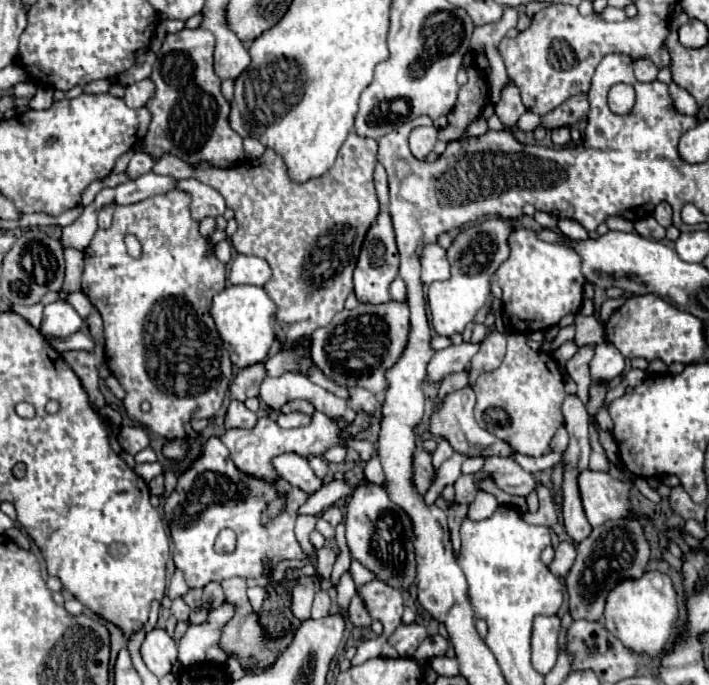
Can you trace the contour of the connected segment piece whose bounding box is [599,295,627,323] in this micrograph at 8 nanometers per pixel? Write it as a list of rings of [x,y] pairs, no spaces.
[[[623,295],[623,297],[617,297],[617,299],[607,299],[607,301],[601,305],[601,309],[599,309],[599,319],[601,319],[601,323],[605,323],[607,317],[625,303],[625,299],[627,299],[625,295]]]

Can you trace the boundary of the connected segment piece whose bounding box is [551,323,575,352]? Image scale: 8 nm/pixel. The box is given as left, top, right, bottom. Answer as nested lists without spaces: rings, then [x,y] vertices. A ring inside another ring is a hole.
[[[574,323],[565,327],[560,328],[560,331],[557,335],[557,337],[552,341],[551,344],[551,351],[555,351],[557,348],[559,348],[563,343],[572,340],[575,335],[575,325]]]

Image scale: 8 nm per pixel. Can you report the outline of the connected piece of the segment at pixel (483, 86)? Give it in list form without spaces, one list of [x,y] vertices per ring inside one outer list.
[[[467,65],[467,77],[469,77],[469,81],[461,87],[457,105],[447,115],[449,125],[439,131],[439,139],[445,143],[461,139],[465,135],[467,127],[479,117],[481,109],[485,107],[485,103],[489,99],[487,97],[487,83],[473,65]]]

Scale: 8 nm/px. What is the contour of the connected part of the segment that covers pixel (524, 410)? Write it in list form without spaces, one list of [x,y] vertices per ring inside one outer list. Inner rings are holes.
[[[511,333],[509,349],[501,367],[481,373],[473,383],[473,391],[477,395],[475,421],[483,429],[507,441],[521,455],[541,457],[549,453],[551,437],[563,425],[561,401],[565,397],[559,365],[549,353],[533,351],[523,335]]]

